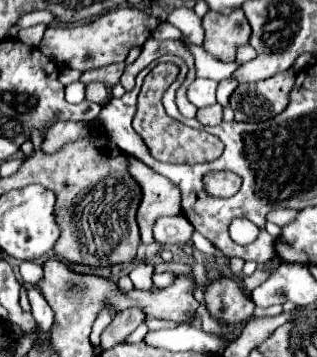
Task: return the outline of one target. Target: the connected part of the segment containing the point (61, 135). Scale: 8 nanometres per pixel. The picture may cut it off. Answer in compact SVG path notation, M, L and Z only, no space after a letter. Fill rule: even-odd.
M58 123L54 127L50 127L44 143L42 143L42 151L44 153L56 153L66 141L76 141L88 135L88 129L80 123Z

